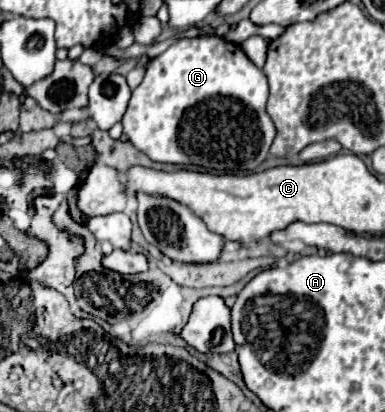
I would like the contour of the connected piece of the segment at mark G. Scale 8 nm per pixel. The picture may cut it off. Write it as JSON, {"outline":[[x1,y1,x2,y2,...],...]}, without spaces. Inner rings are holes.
{"outline":[[201,36,201,38,191,38,191,40,179,40,177,44,173,44,171,48,167,48,163,54,159,54,157,58,153,58,145,70,145,78,143,82,133,90,131,94,131,100,129,100,129,106,127,106,127,112,123,116,123,130,129,138,129,142,141,150,143,154,147,154,153,162,161,162,161,164,185,164,185,166,197,166,197,168,203,168,207,172,215,172,215,174,249,174,253,170,257,170,263,160,267,158,269,154,269,146,273,142,273,136,275,136,275,126,273,126,273,120,269,118,267,110,265,110,265,104,267,104,267,94,269,94,269,86,267,86,267,80,265,80,265,74,261,68,257,68,247,56,245,52,241,50,239,44,233,44,233,42,227,42,219,36]]}

